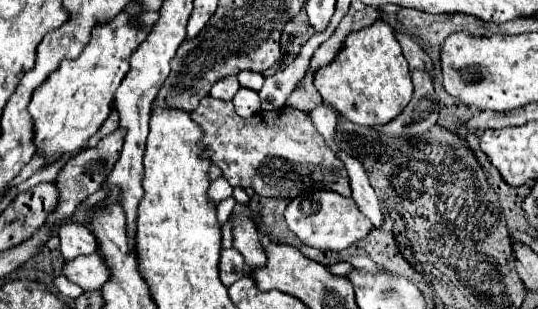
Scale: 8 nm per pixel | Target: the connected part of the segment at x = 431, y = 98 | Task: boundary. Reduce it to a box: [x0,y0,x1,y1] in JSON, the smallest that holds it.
[379,71,439,137]

